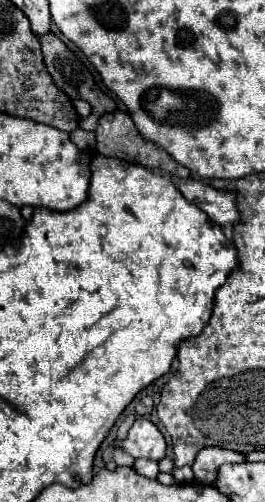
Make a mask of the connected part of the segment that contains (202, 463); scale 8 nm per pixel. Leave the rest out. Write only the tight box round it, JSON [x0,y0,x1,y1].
[193,448,245,484]

